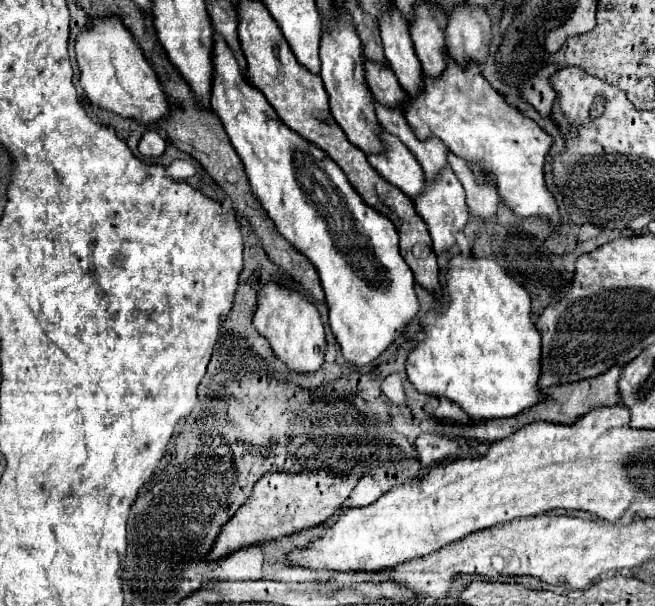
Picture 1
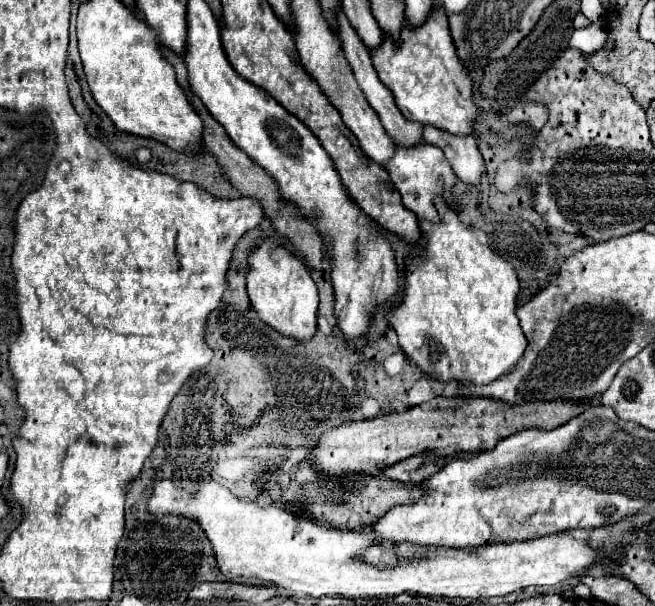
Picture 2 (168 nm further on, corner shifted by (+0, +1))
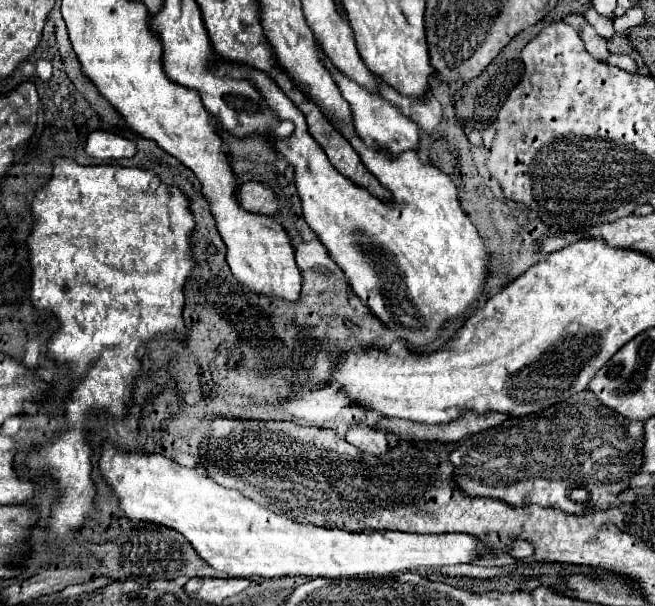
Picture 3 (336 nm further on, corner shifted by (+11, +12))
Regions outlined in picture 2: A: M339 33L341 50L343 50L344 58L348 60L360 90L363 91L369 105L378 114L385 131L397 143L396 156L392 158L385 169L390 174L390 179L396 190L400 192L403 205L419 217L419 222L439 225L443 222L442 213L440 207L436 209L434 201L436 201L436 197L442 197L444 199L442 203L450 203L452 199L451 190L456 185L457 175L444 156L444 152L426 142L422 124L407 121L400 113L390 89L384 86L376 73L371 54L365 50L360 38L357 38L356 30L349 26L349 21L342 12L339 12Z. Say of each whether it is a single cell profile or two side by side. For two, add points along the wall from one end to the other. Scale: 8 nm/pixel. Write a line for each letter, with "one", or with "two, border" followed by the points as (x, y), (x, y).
A: two, border (425, 143), (412, 149), (397, 146)

